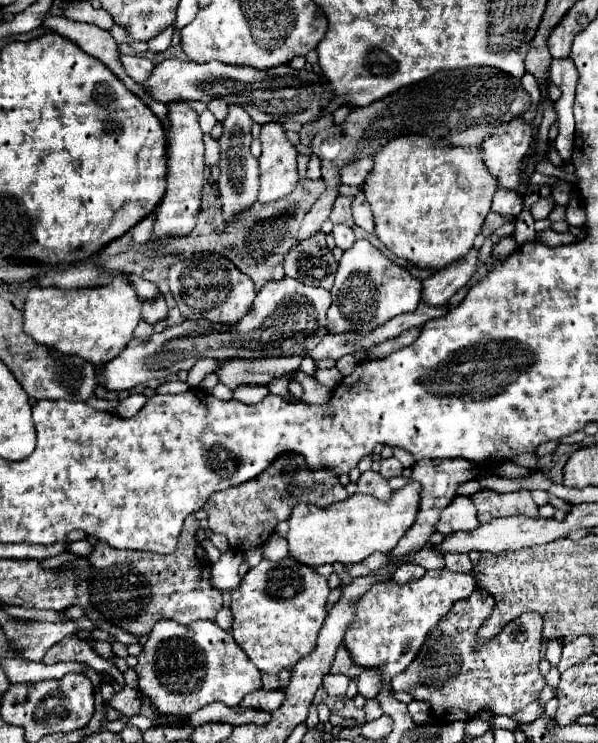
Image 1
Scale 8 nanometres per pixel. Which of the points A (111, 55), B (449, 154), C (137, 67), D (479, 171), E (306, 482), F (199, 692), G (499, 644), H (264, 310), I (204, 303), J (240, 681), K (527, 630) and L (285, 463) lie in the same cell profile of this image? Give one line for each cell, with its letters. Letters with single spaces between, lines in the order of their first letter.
A
B D
C
E L
F J
G K
H
I

